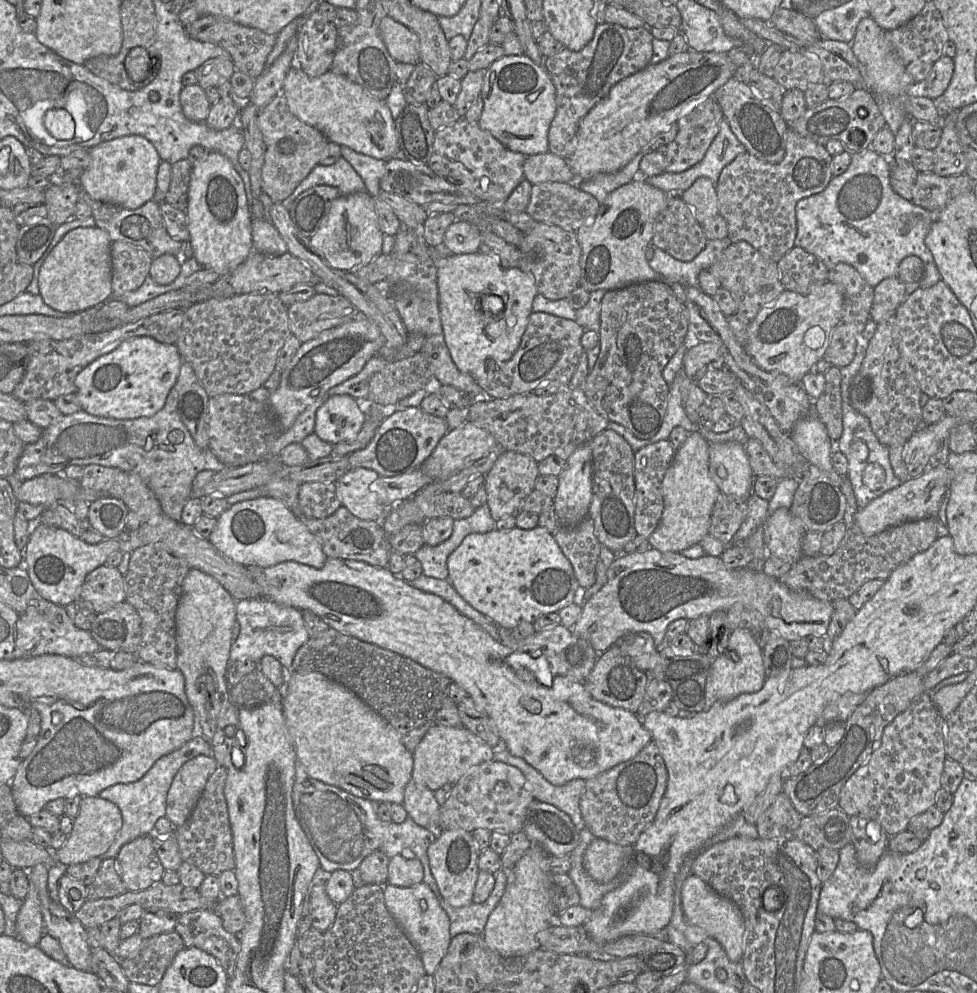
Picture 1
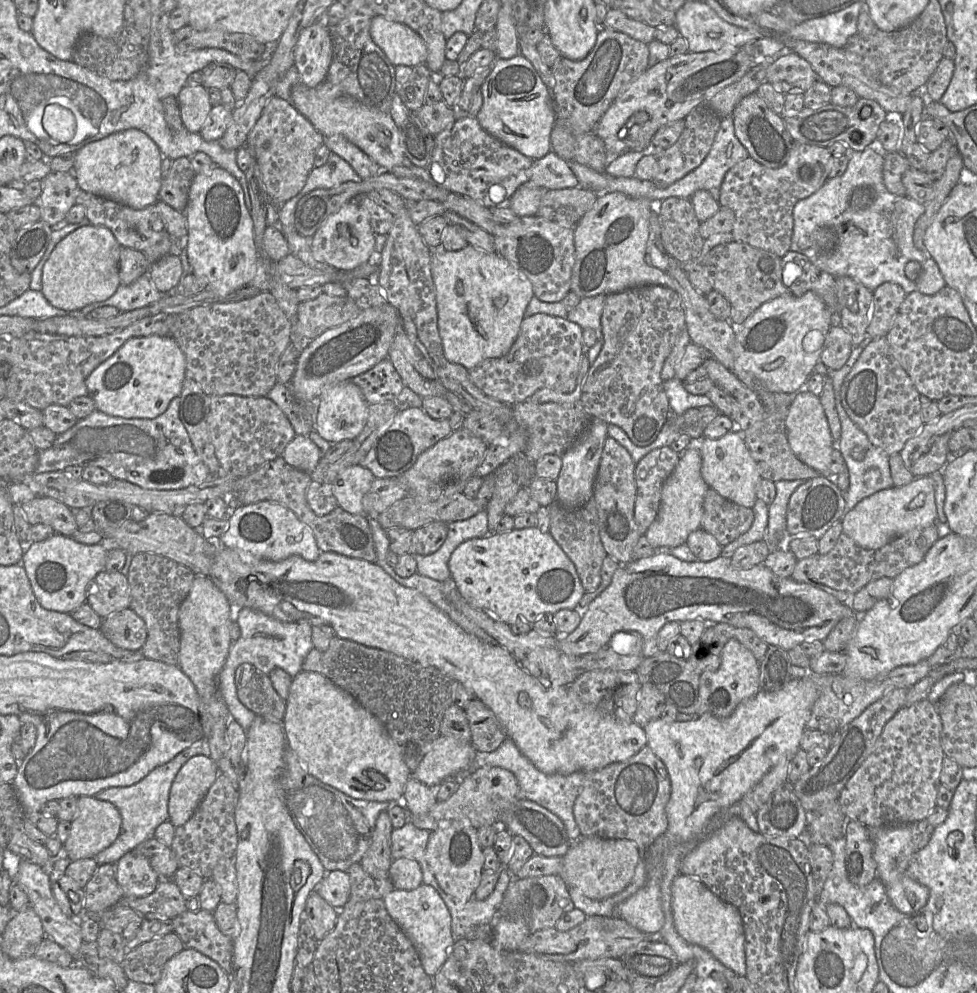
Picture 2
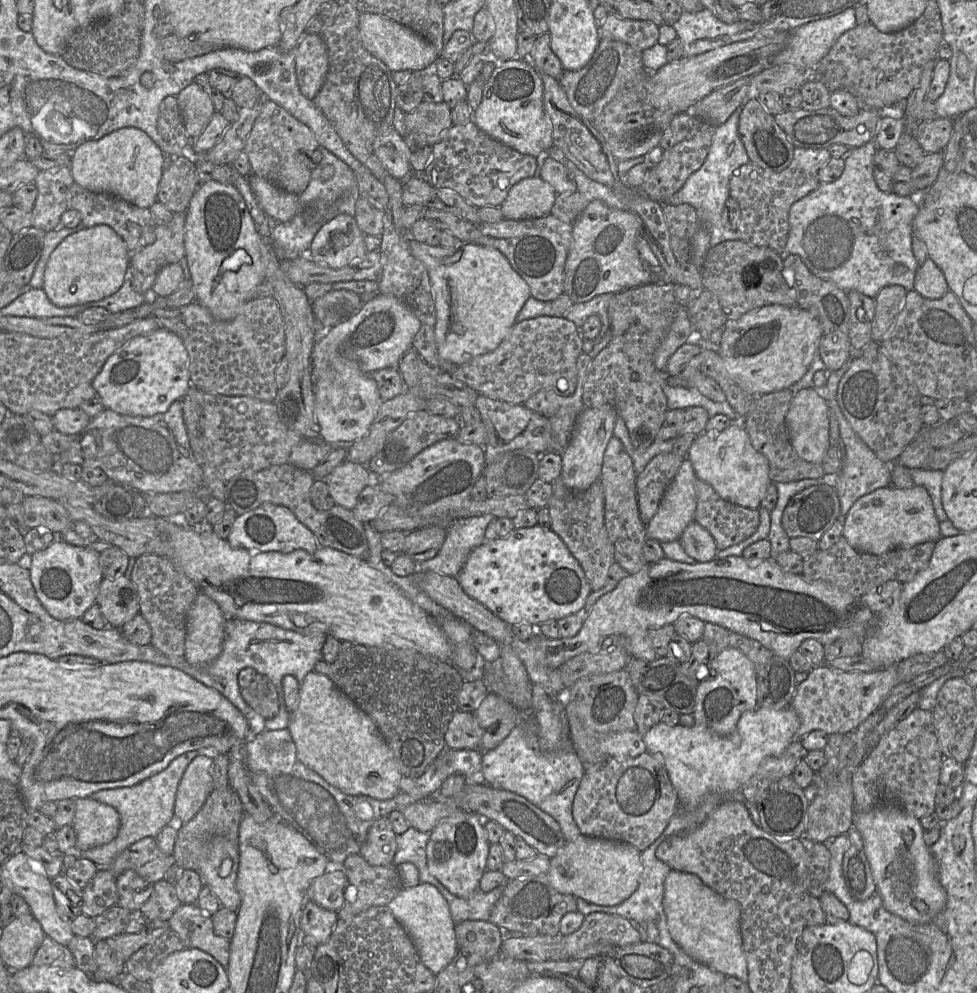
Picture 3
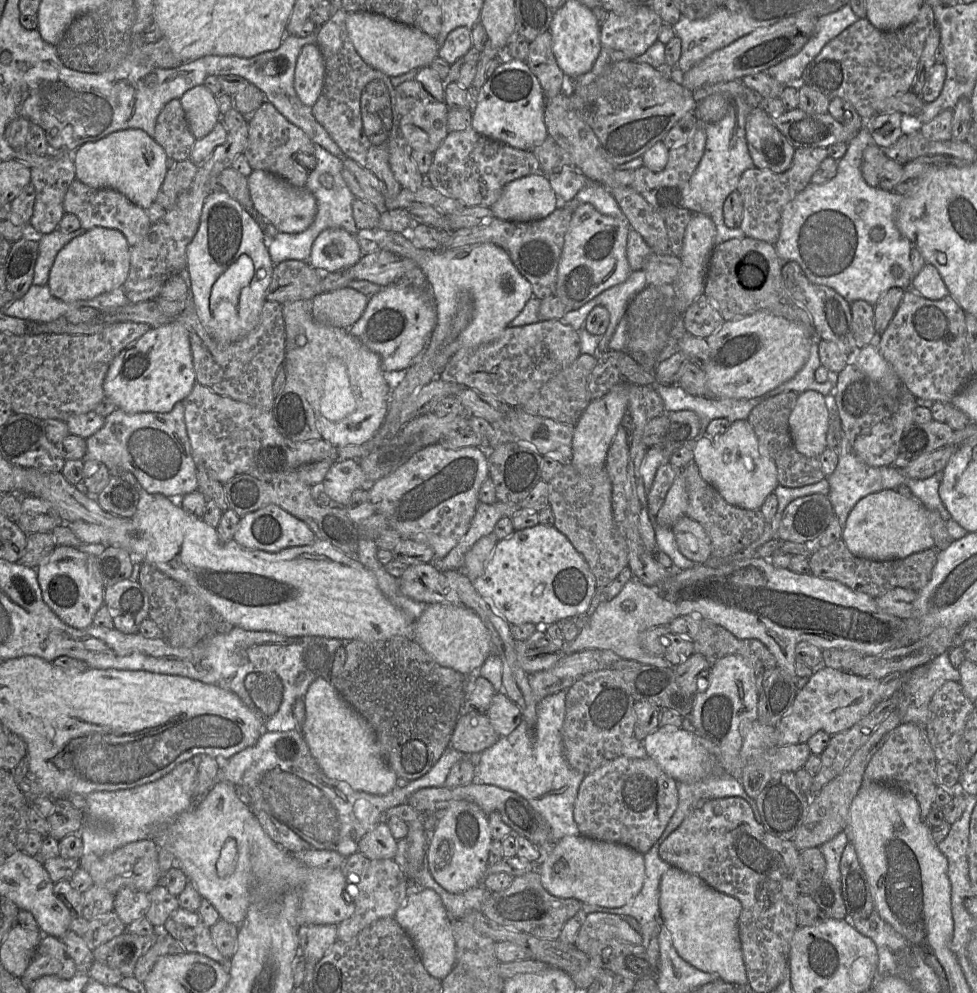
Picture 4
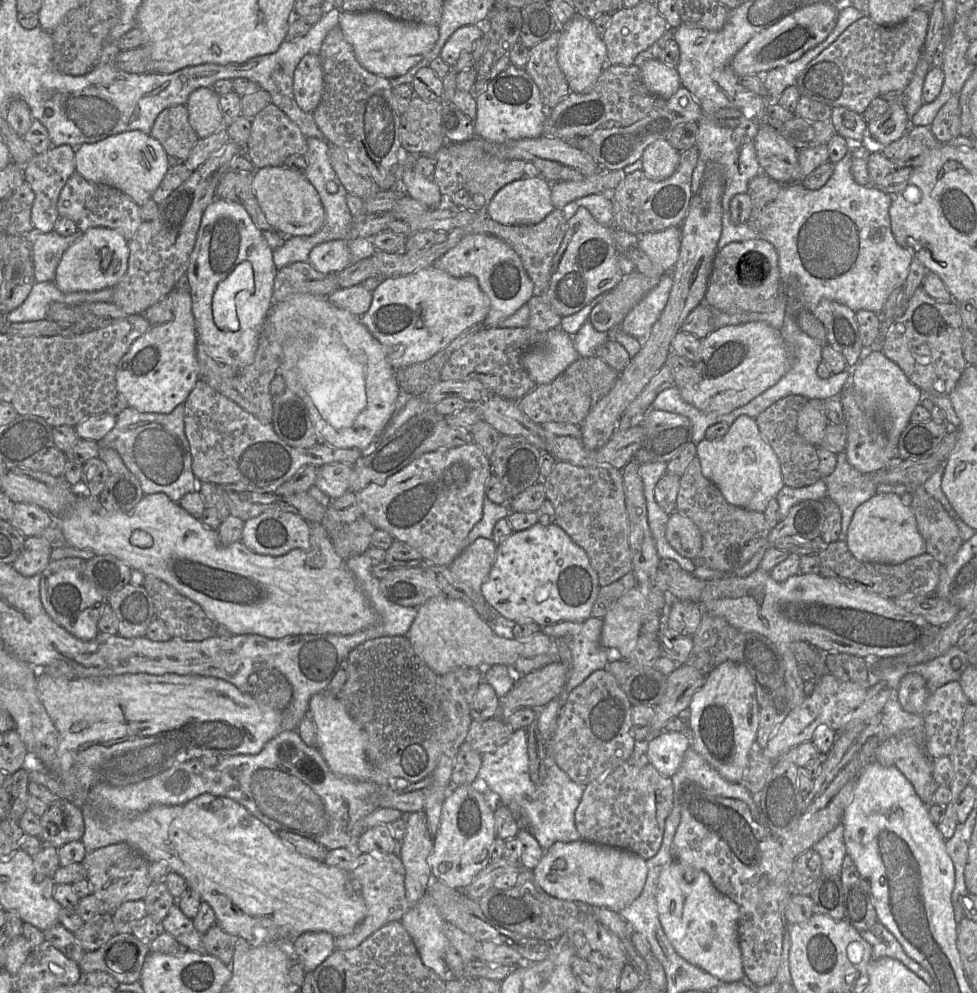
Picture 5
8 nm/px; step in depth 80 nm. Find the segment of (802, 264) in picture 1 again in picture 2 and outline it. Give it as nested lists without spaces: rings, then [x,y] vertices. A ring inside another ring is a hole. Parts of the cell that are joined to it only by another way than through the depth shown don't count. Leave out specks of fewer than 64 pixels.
[[[788,251],[781,260],[781,268],[787,263],[795,263],[800,268],[800,276],[791,285],[791,294],[800,297],[808,291],[817,294],[824,302],[829,314],[831,327],[841,325],[840,305],[838,302],[835,278],[817,268],[804,254]]]

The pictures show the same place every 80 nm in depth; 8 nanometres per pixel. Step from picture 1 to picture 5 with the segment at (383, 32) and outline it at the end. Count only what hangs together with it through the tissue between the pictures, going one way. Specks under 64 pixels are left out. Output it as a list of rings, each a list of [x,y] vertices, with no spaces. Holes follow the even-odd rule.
[[[341,11],[339,26],[353,47],[359,64],[367,71],[387,79],[406,74],[434,48],[439,37],[437,26],[397,20],[379,11]]]

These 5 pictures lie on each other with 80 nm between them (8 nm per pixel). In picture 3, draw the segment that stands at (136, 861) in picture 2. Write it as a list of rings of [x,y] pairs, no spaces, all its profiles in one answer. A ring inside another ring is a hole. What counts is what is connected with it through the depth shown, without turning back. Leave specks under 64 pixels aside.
[[[131,869],[116,877],[116,885],[118,890],[117,904],[133,914],[138,913],[153,891],[153,884]]]

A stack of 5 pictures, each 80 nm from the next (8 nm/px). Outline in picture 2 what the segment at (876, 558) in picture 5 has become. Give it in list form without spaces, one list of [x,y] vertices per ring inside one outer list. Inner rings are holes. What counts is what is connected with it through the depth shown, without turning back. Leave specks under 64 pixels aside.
[[[930,476],[915,477],[907,485],[880,490],[861,500],[841,519],[843,532],[860,547],[871,550],[912,529],[936,525],[937,521],[935,489]]]

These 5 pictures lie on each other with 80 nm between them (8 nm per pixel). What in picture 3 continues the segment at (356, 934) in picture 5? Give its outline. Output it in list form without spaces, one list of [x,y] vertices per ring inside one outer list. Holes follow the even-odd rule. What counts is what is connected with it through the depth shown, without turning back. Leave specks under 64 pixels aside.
[[[353,854],[343,862],[347,877],[344,889],[344,905],[337,911],[338,919],[350,919],[373,906],[387,906],[403,889],[397,866],[393,862],[385,866],[372,866],[360,854]]]

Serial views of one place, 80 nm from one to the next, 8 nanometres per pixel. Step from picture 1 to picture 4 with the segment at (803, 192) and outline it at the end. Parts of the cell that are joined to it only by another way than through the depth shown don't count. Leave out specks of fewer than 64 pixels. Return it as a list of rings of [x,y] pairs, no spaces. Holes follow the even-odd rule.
[[[827,148],[795,149],[791,166],[783,173],[774,173],[768,169],[756,167],[744,171],[736,191],[743,202],[740,229],[745,236],[774,245],[780,235],[781,214],[784,206],[811,183],[813,174],[828,156]]]

